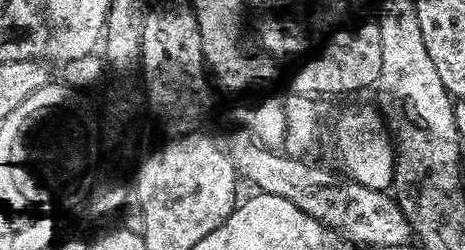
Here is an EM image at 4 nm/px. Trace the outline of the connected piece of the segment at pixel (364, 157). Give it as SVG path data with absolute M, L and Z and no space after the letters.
M377 107L350 108L334 126L334 160L341 175L372 190L386 190L394 183L394 142Z

